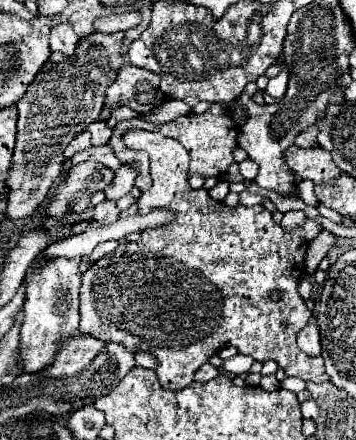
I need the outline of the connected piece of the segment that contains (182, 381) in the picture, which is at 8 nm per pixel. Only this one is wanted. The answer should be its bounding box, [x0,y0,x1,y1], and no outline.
[80,129,328,391]

